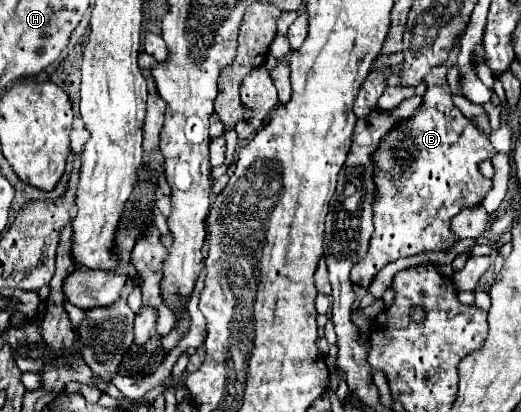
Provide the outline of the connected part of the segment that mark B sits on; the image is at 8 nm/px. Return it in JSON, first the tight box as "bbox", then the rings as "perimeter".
{"bbox":[350,39,494,289],"perimeter":[[[460,39],[454,43],[446,63],[436,65],[426,77],[426,93],[422,105],[402,125],[390,129],[374,151],[374,233],[368,255],[354,265],[350,281],[368,289],[378,271],[400,257],[422,251],[448,251],[458,237],[450,229],[450,221],[466,207],[480,205],[492,189],[492,181],[484,179],[478,163],[494,157],[494,147],[470,119],[466,119],[452,101],[448,85],[448,69],[458,67]]]}

